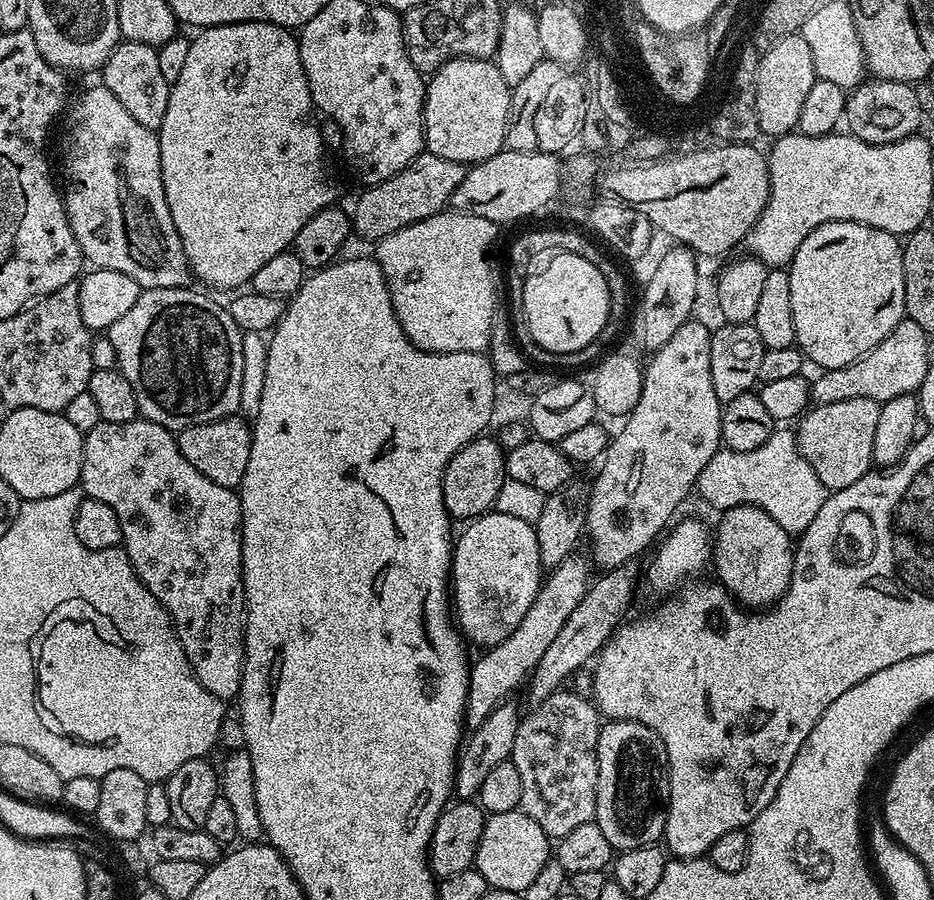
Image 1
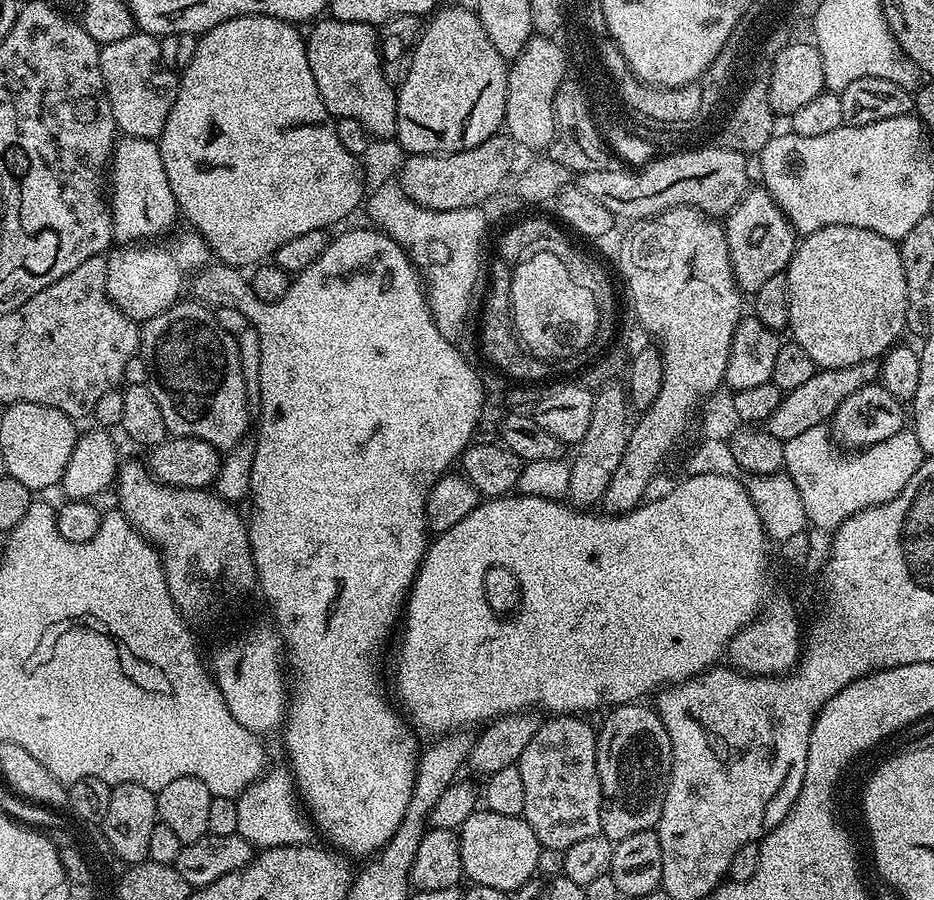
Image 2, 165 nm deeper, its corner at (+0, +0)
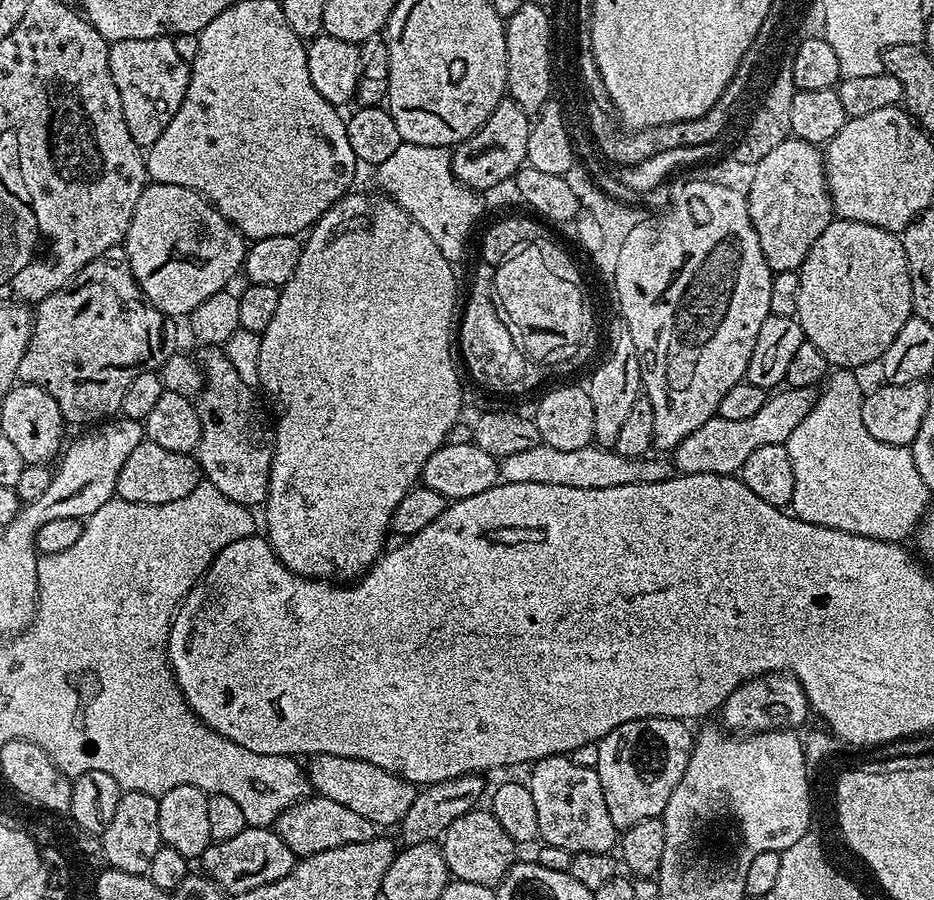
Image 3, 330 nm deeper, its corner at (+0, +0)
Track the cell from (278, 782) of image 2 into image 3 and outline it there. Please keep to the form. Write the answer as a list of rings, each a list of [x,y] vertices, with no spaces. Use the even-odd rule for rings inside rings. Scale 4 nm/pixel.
[[[317,794],[309,795],[287,808],[276,819],[274,830],[297,858],[313,856],[322,850],[334,850],[338,846],[350,846],[354,842],[370,842],[378,834],[377,826],[362,814],[356,814],[349,807]]]

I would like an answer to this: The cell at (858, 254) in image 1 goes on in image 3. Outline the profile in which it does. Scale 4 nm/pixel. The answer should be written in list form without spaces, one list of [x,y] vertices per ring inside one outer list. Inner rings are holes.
[[[833,219],[826,230],[822,230],[818,242],[814,242],[798,271],[800,285],[795,317],[800,321],[805,340],[818,346],[829,365],[837,369],[860,370],[863,364],[875,365],[890,342],[898,338],[898,330],[902,330],[902,326],[906,326],[912,317],[910,274],[904,242],[897,233],[857,220]]]

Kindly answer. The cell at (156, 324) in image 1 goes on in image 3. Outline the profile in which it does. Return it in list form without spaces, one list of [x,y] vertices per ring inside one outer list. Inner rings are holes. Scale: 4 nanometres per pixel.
[[[208,346],[203,352],[205,382],[194,400],[202,434],[200,447],[194,456],[207,483],[218,486],[226,498],[255,509],[268,499],[274,428],[271,423],[264,424],[264,412],[256,401],[257,393],[246,386],[242,378],[238,378],[238,370],[234,370],[224,351],[216,346]]]

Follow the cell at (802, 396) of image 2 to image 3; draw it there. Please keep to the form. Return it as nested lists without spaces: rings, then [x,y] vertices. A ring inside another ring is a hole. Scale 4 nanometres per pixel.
[[[781,387],[773,391],[765,404],[752,415],[751,418],[742,418],[739,422],[730,422],[730,418],[722,418],[717,415],[710,422],[698,426],[694,434],[682,438],[682,442],[674,449],[674,468],[680,474],[718,474],[719,476],[731,476],[739,473],[754,450],[762,446],[774,446],[775,444],[787,445],[790,434],[801,424],[802,418],[810,414],[814,406],[818,392],[816,388],[790,388]]]

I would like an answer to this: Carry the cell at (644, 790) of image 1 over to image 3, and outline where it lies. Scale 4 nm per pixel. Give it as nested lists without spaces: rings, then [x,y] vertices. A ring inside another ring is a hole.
[[[655,716],[626,722],[595,745],[594,767],[602,782],[602,794],[606,798],[606,810],[610,810],[610,822],[617,830],[623,830],[646,818],[663,817],[666,802],[674,794],[674,786],[682,782],[682,774],[690,762],[694,732],[685,721]]]

